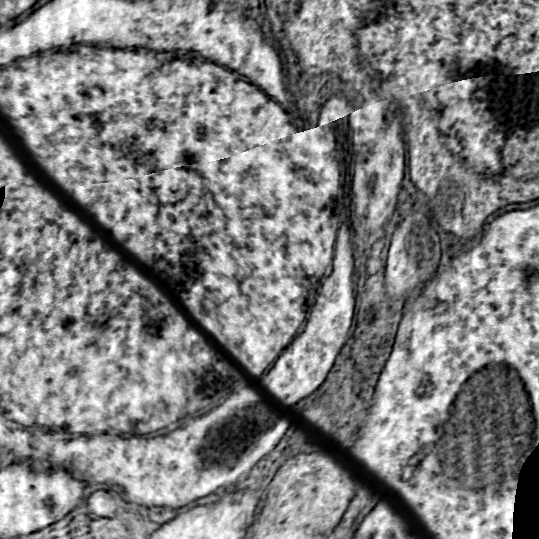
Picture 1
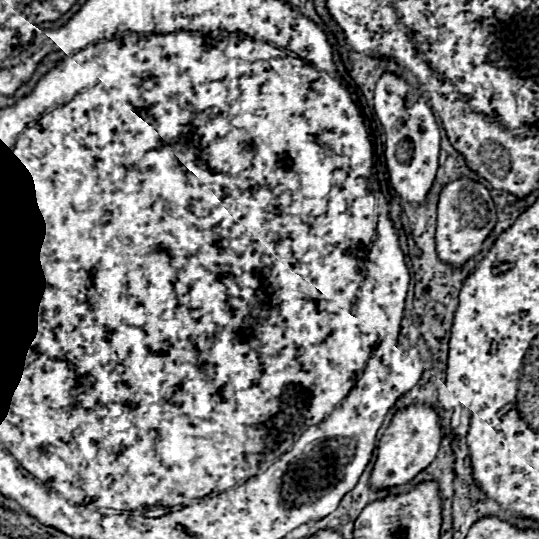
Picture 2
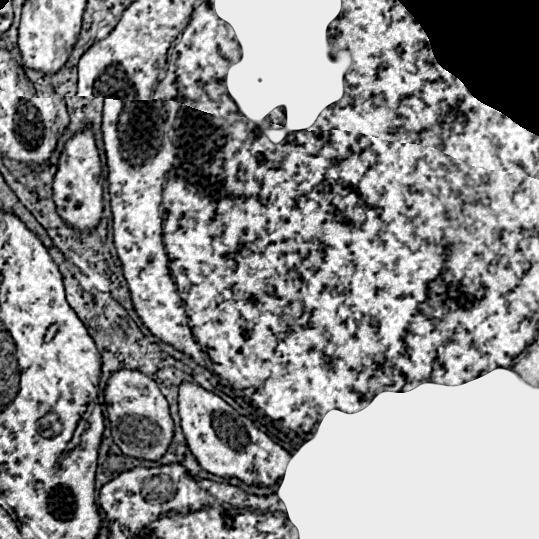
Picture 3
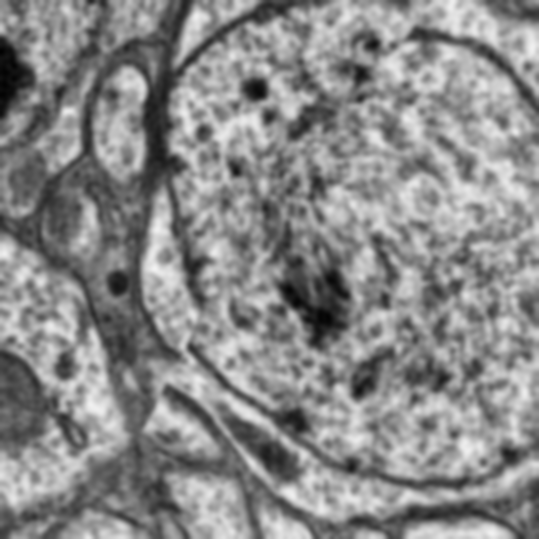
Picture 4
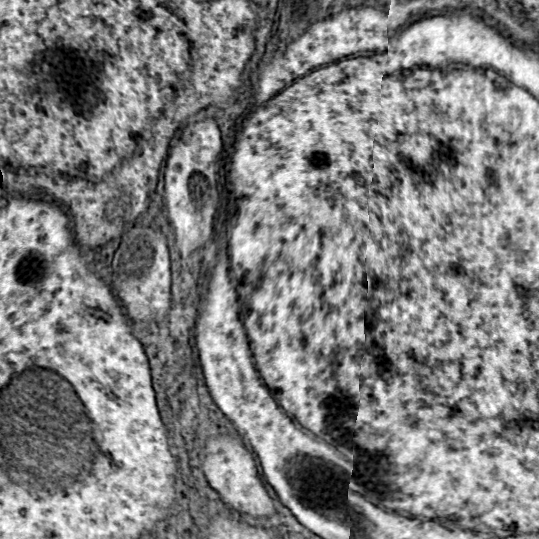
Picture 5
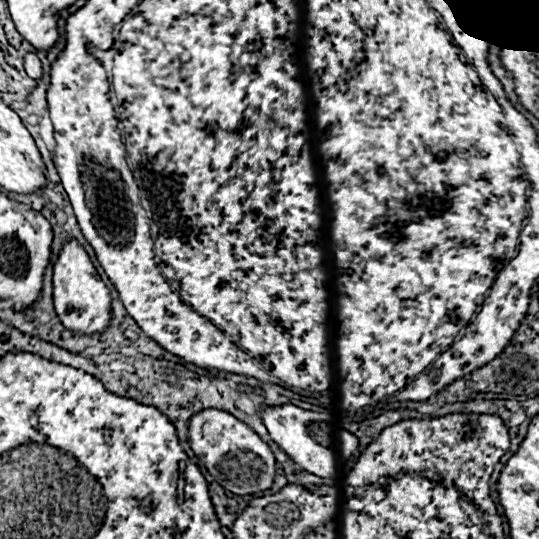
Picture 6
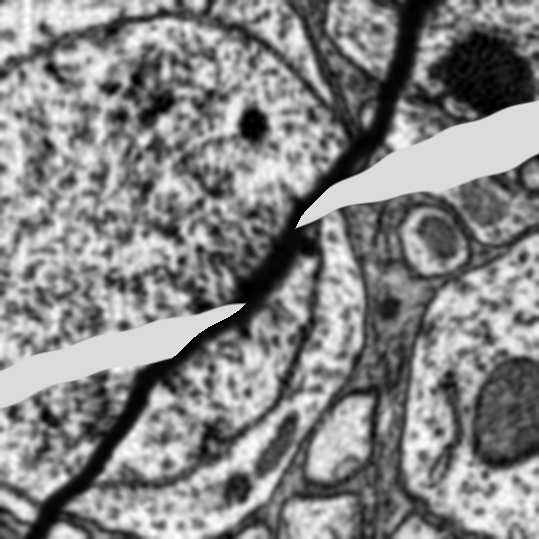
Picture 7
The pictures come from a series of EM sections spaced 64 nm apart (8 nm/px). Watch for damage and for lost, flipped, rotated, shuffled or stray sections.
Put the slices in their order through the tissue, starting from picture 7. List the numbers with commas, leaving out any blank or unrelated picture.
7, 4, 1, 2, 5, 6, 3

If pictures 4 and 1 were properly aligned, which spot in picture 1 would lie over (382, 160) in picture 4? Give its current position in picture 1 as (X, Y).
(64, 173)

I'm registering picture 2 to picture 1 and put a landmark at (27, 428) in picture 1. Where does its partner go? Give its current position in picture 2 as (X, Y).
(121, 511)

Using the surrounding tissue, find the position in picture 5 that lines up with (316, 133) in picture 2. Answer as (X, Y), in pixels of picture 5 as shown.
(282, 145)

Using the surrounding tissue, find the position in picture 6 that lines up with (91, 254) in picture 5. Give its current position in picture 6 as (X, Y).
(232, 517)

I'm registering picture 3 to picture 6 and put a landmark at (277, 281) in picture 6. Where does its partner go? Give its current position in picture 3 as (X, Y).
(263, 281)

